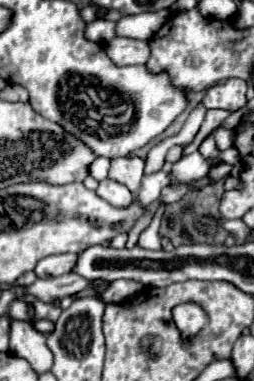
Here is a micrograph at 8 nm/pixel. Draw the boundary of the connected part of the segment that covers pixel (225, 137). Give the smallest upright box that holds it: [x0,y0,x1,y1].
[215,127,235,151]

